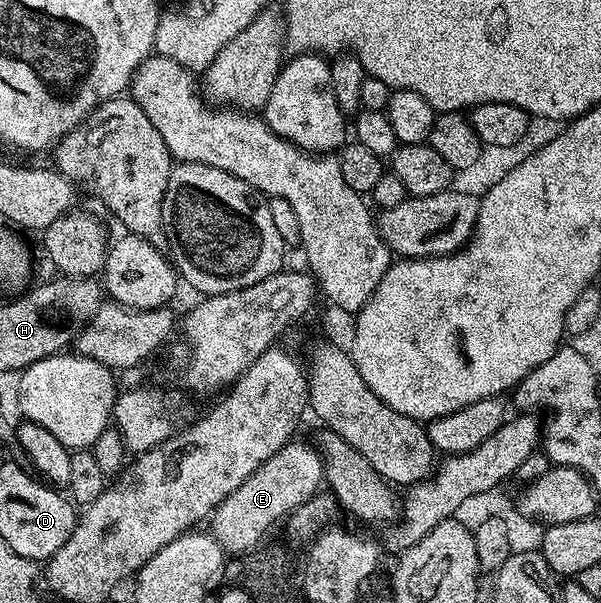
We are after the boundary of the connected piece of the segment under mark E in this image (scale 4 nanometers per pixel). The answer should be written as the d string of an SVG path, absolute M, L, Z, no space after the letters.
M299 440L288 441L281 451L277 451L277 455L265 459L265 463L261 463L261 467L257 467L257 471L253 471L253 475L249 475L249 479L245 479L237 491L233 491L233 495L215 508L209 529L228 554L238 555L254 550L262 542L259 540L270 531L271 525L279 520L282 522L320 492L325 481L323 458L314 444L306 445Z

